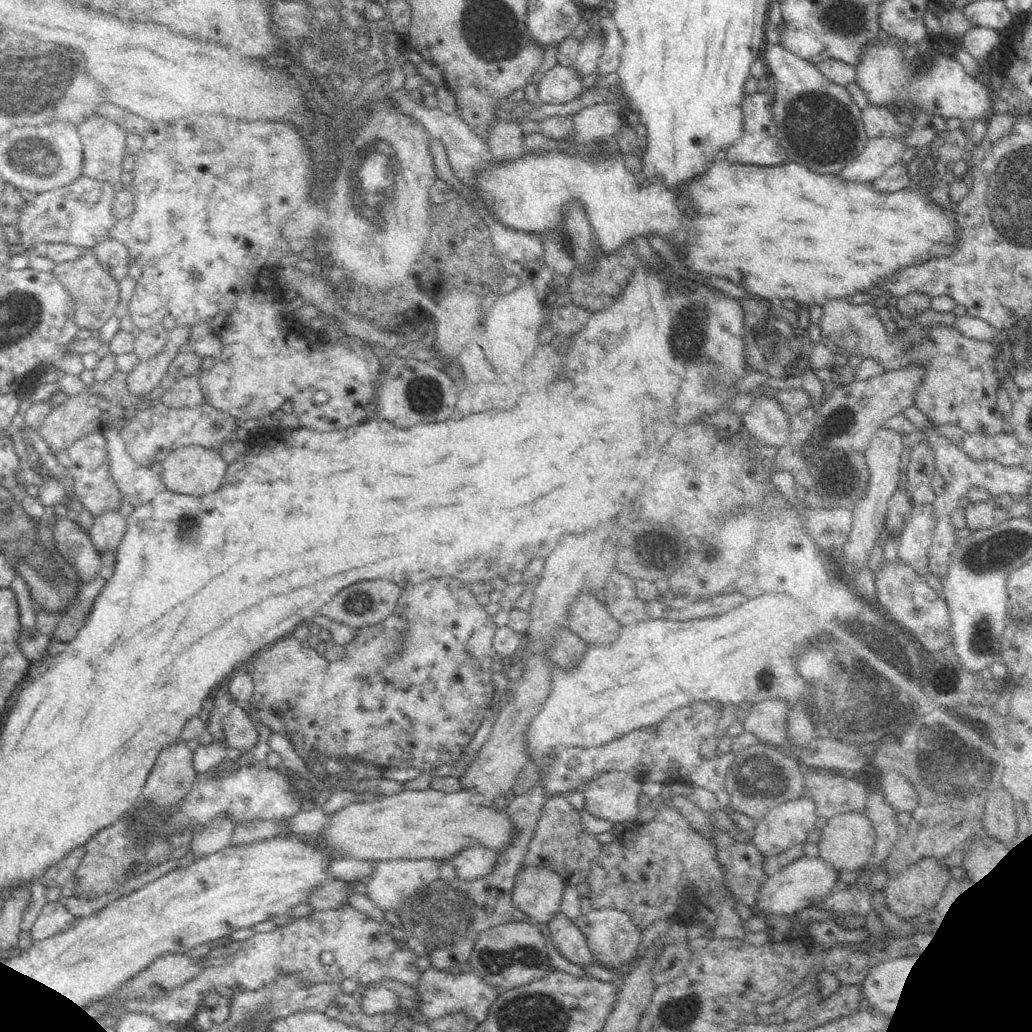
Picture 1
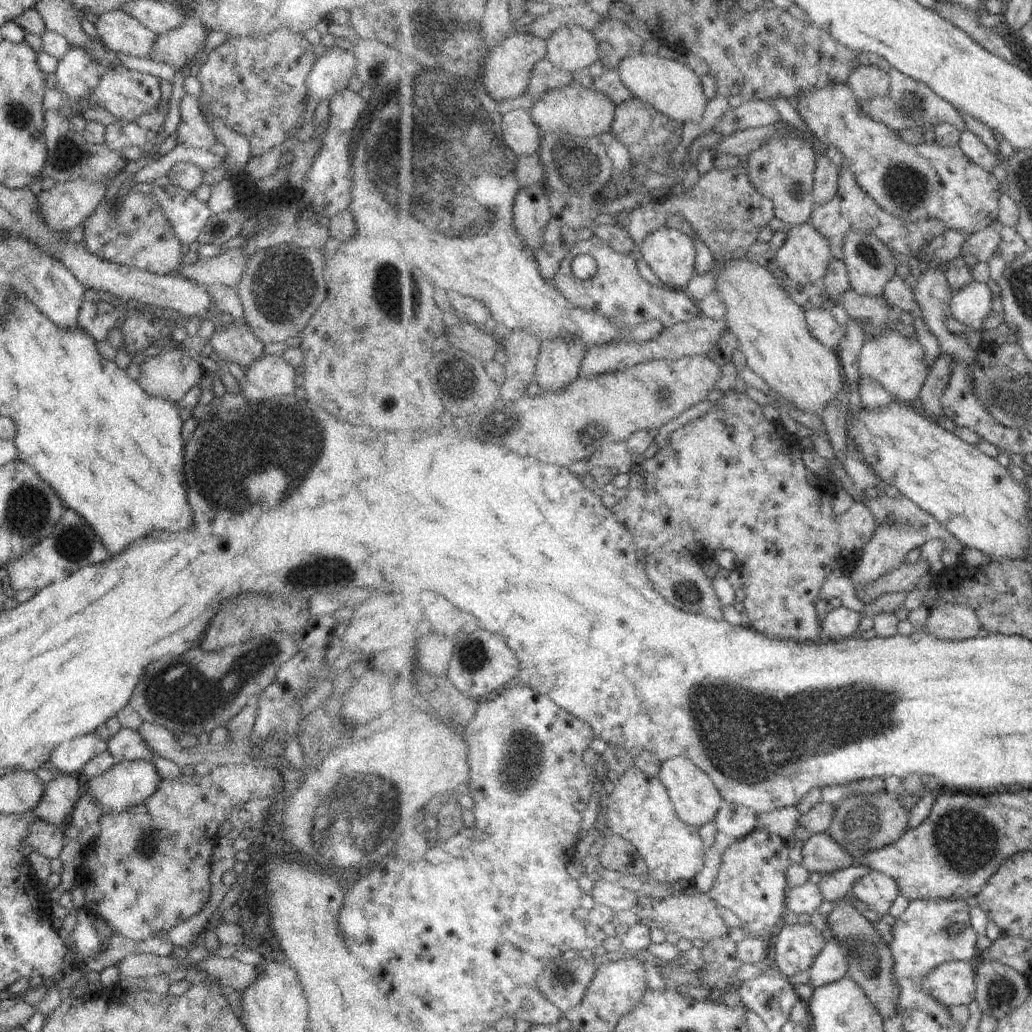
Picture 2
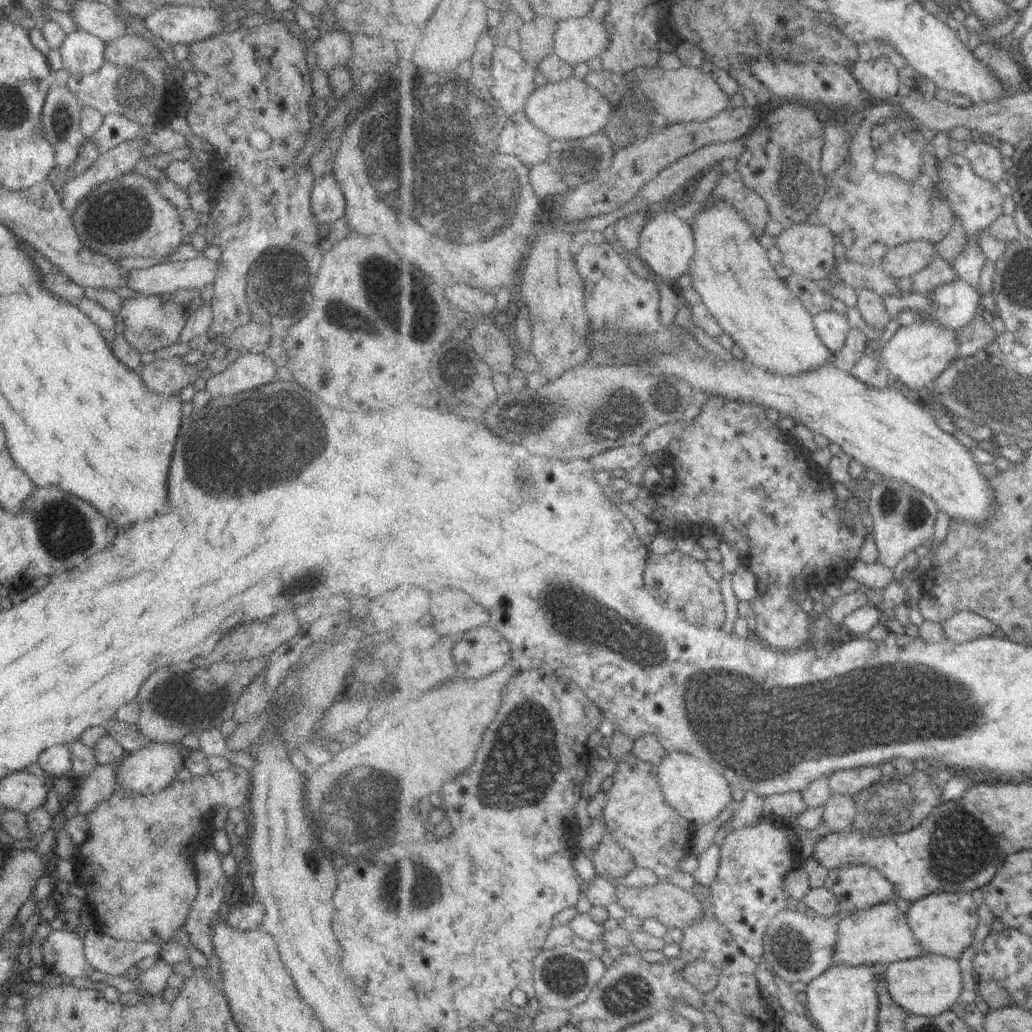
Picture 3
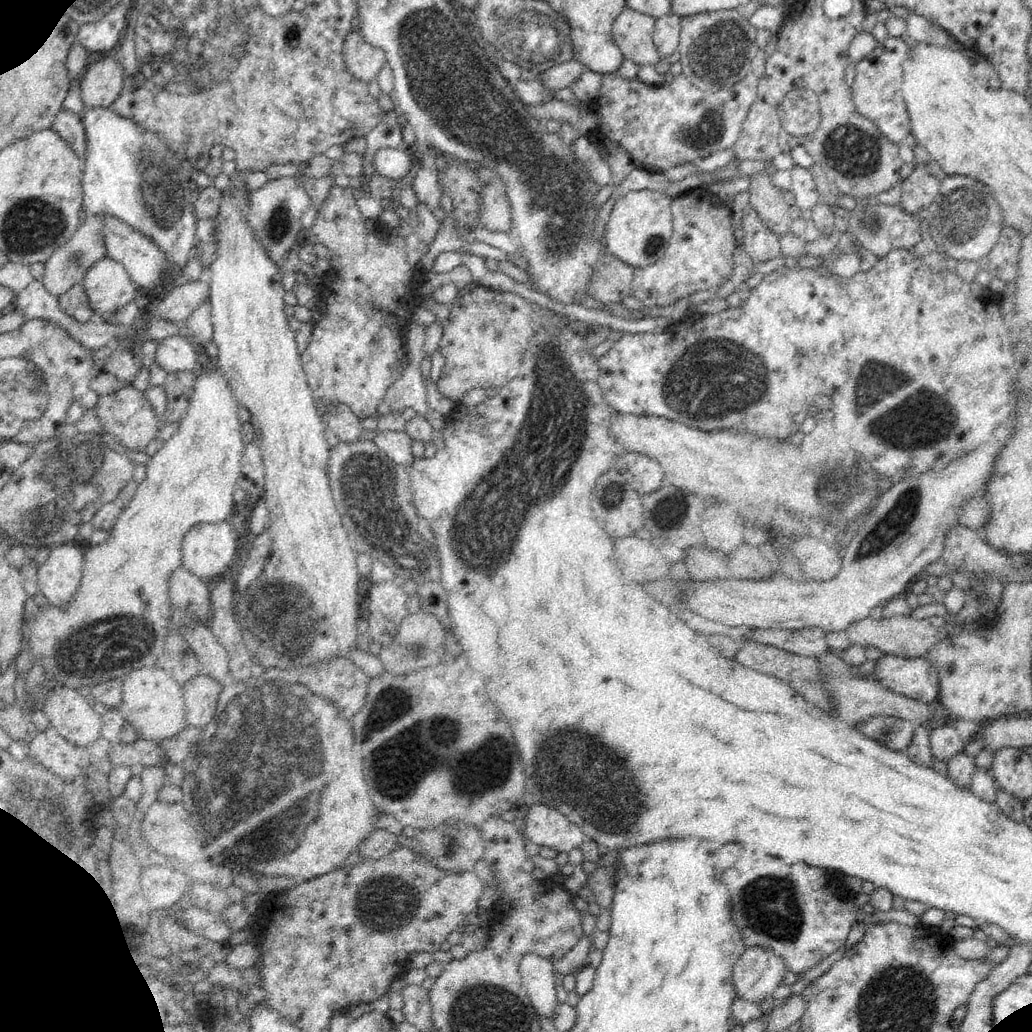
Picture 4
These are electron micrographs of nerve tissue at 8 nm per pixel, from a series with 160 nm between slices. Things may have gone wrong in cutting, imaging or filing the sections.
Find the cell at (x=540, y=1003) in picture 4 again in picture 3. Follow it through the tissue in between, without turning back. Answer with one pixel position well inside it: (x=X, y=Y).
(x=195, y=274)

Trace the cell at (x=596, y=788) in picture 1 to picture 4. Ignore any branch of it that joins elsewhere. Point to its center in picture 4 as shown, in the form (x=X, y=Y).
(x=207, y=546)

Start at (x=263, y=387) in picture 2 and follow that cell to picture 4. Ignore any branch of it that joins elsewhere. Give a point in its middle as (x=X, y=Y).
(x=545, y=825)

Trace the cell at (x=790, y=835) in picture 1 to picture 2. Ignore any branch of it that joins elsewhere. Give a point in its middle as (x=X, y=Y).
(x=587, y=113)

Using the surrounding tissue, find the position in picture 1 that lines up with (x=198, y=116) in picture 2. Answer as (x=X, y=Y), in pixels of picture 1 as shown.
(x=1027, y=517)

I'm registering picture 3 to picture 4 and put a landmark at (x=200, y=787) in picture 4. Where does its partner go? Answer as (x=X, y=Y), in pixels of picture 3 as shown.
(x=463, y=103)

